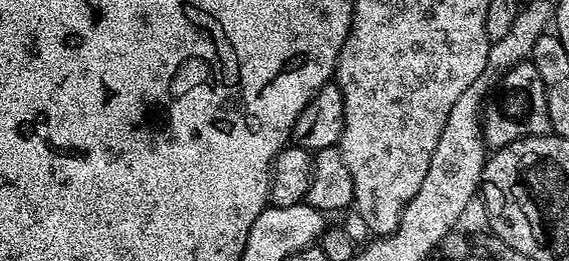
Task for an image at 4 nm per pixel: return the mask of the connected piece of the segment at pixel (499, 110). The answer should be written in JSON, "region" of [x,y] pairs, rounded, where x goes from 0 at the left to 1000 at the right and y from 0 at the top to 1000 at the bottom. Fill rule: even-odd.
{"region":[[[931,238],[905,245],[879,295],[847,418],[851,548],[859,571],[886,567],[921,521],[960,521],[967,506],[967,437],[960,421],[960,345],[946,268]]]}

